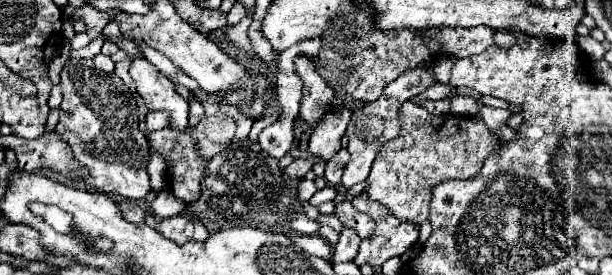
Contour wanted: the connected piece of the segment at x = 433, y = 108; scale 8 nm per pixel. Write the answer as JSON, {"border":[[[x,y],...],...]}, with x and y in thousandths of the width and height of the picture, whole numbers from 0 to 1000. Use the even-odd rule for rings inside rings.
{"border":[[[740,345],[734,356],[722,360],[717,367],[694,367],[690,375],[690,389],[693,389],[704,415],[727,418],[735,407],[739,356]]]}

